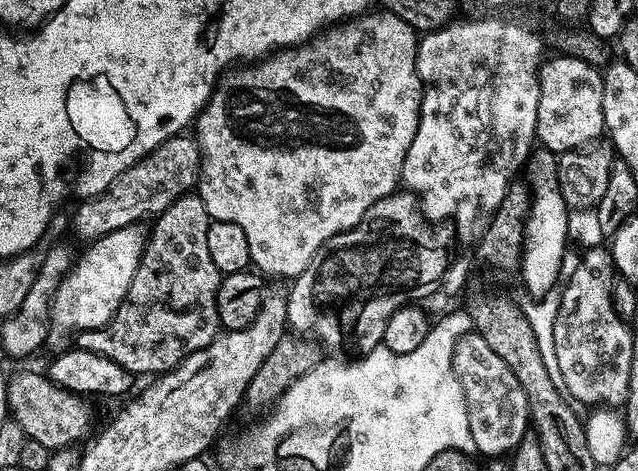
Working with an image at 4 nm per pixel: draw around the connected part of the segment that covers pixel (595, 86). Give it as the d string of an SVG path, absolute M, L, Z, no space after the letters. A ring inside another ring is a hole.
M560 54L542 63L539 78L539 114L537 135L540 147L554 154L576 152L602 139L605 132L603 118L603 72L577 56Z

